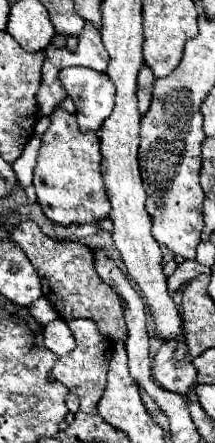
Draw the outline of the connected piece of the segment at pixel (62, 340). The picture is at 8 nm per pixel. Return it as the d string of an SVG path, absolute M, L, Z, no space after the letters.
M55 320L55 328L47 328L43 336L47 350L51 350L57 356L69 354L75 348L75 338L69 334L69 328L63 320Z

